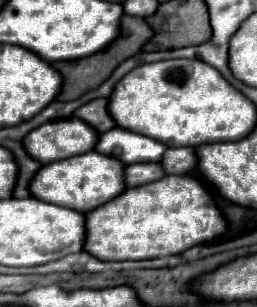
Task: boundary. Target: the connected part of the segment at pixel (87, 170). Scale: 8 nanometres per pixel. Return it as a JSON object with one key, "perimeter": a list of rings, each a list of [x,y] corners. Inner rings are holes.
{"perimeter":[[[88,151],[64,161],[54,161],[48,165],[42,165],[38,173],[34,173],[34,179],[28,185],[32,197],[56,205],[64,205],[68,209],[76,211],[90,211],[98,205],[104,205],[106,201],[114,199],[124,191],[124,165],[108,155],[100,155],[96,151]]]}

